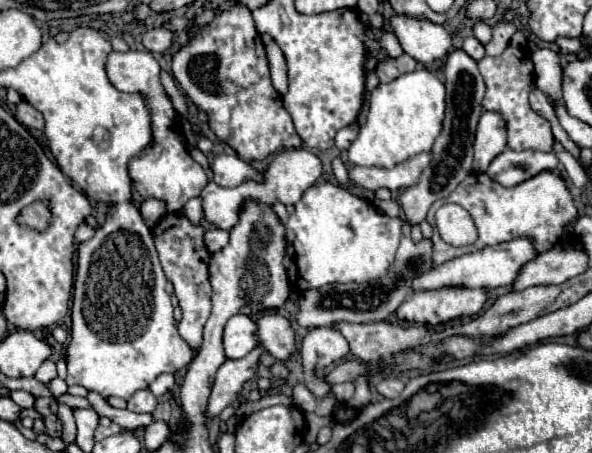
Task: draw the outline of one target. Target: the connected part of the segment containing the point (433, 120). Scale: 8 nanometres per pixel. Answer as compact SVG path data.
M426 68L402 74L390 84L378 84L360 136L348 148L348 160L358 166L392 168L416 154L430 152L444 120L444 84Z

